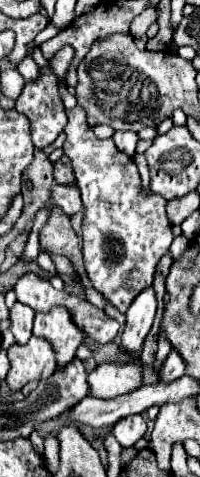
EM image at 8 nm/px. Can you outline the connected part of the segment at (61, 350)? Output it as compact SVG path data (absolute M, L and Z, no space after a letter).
M61 306L53 308L47 314L35 314L33 336L47 338L47 342L51 342L59 370L63 370L63 366L75 358L75 350L83 342L83 332L73 324L71 314Z

